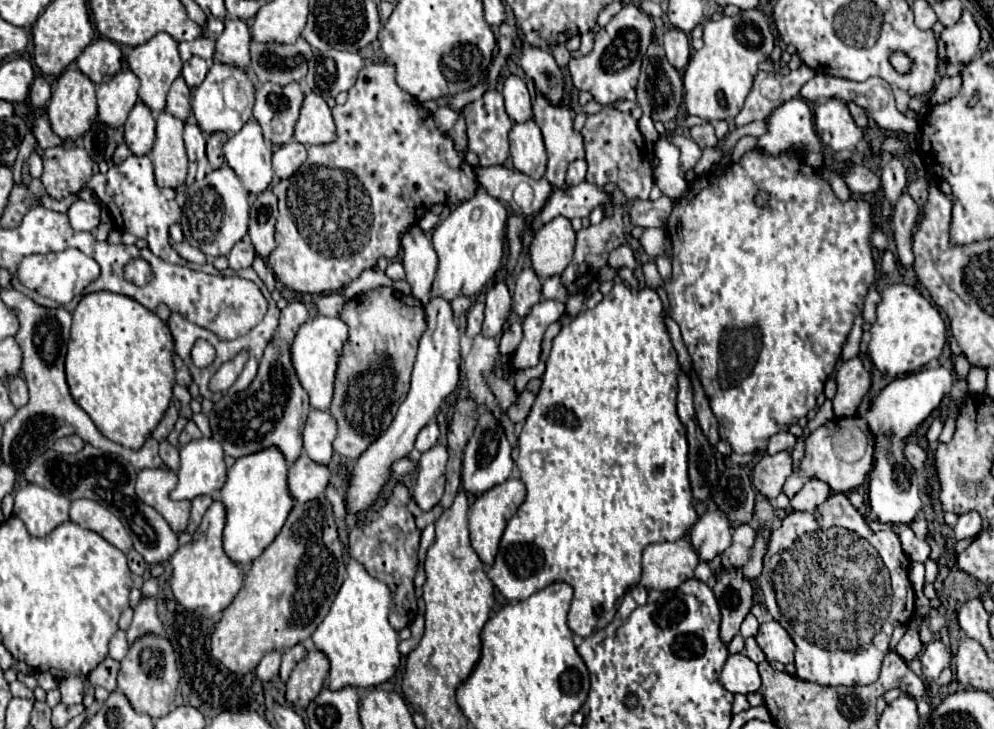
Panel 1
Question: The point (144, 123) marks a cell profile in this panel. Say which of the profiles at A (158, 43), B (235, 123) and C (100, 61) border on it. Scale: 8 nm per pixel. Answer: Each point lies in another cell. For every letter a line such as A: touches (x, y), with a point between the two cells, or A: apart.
A: touches (147, 106)
B: apart
C: apart

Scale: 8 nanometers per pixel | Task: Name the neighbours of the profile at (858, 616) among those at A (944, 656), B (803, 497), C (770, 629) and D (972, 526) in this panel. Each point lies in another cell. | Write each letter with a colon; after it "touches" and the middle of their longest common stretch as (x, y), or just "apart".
A: apart
B: touches (814, 509)
C: touches (789, 635)
D: apart

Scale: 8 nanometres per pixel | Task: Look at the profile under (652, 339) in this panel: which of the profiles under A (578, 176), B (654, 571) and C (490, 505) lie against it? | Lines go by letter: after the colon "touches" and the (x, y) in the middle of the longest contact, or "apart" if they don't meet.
A: apart
B: touches (652, 543)
C: touches (511, 518)

